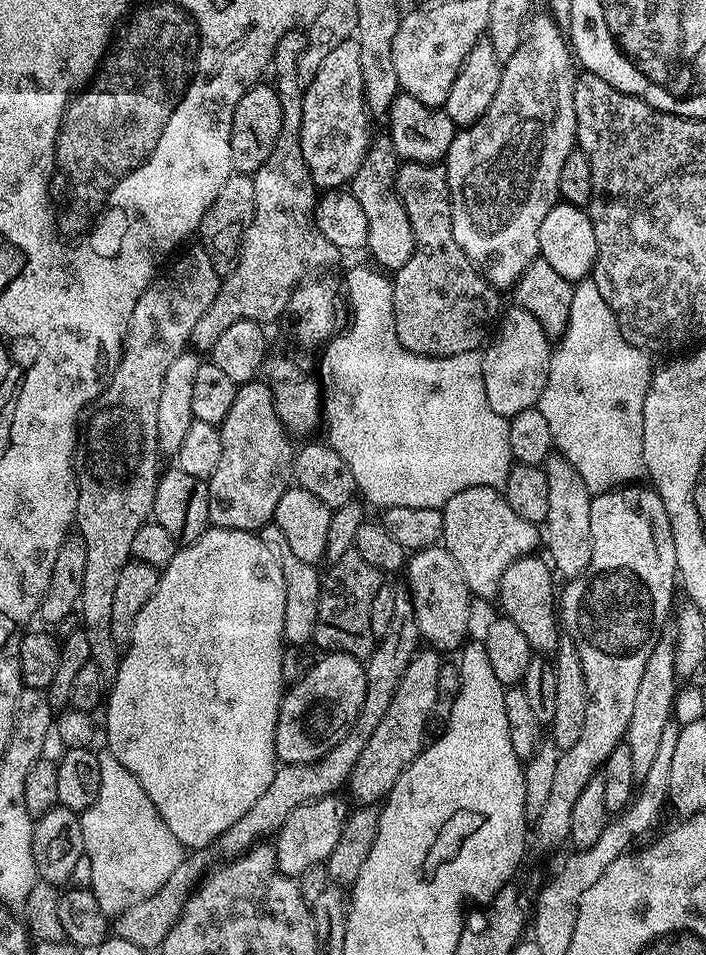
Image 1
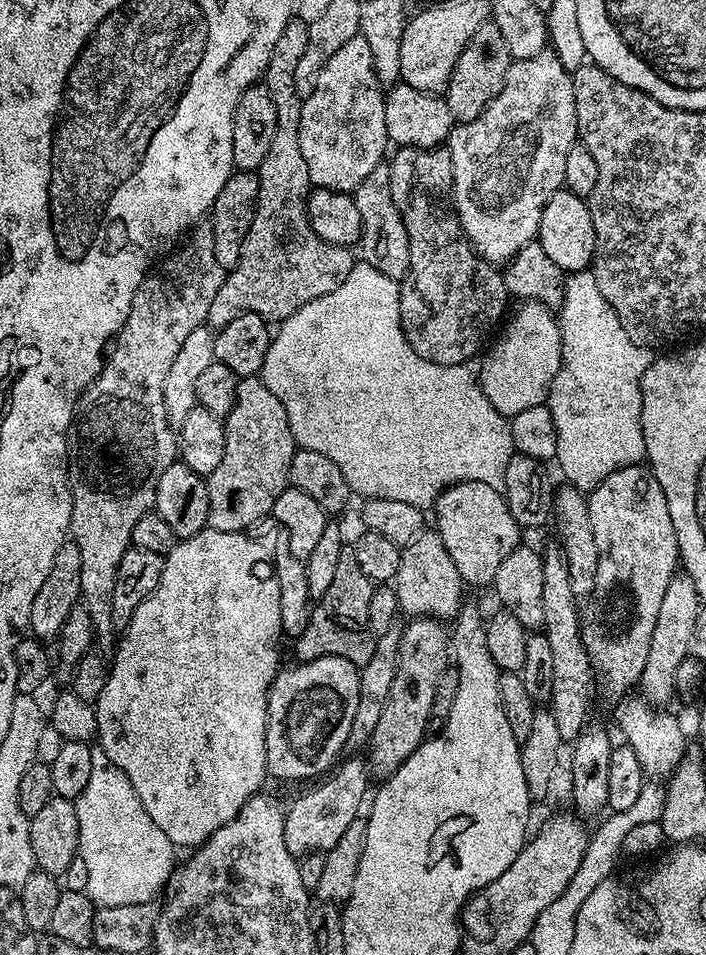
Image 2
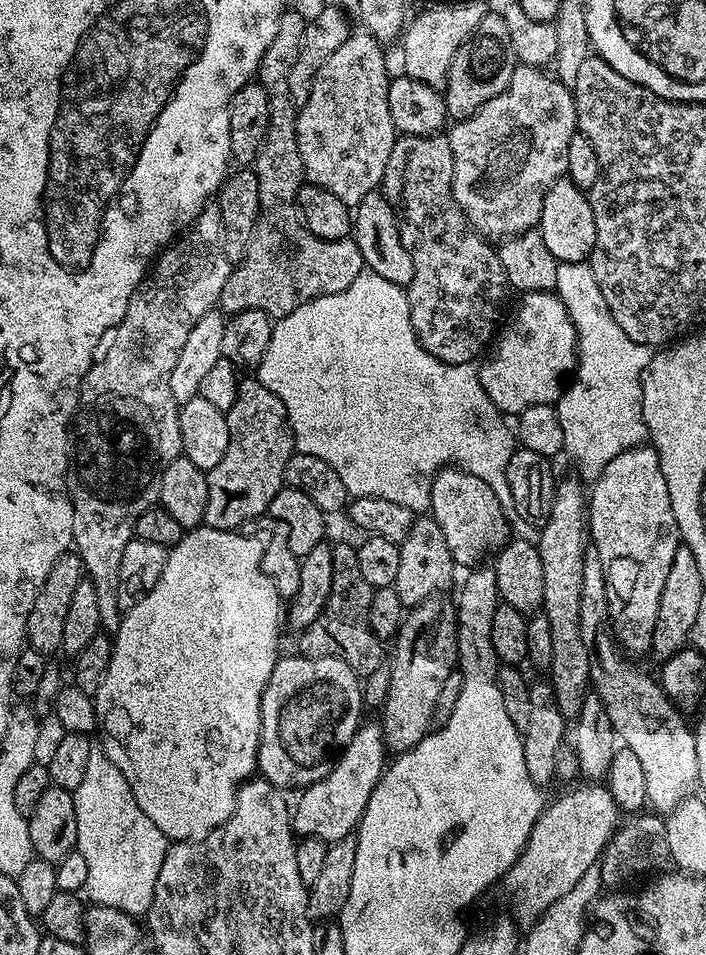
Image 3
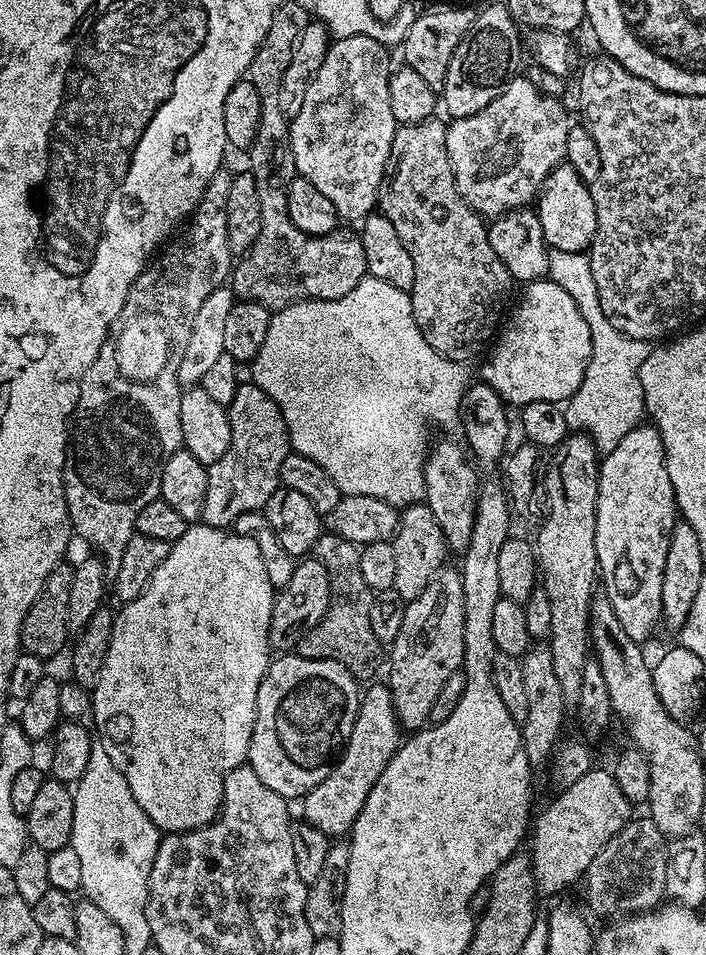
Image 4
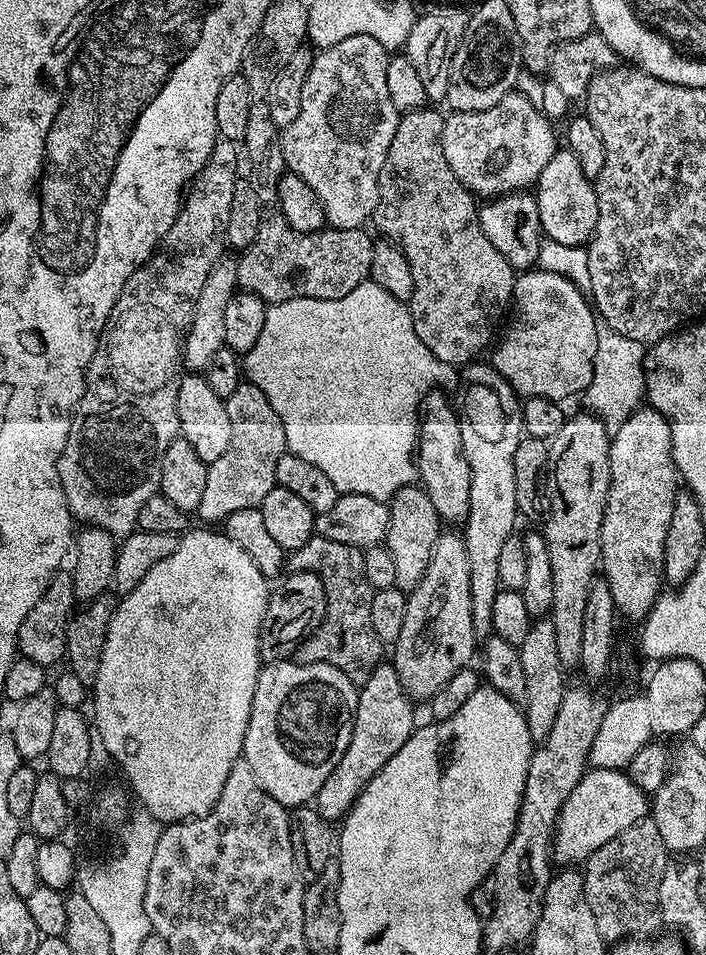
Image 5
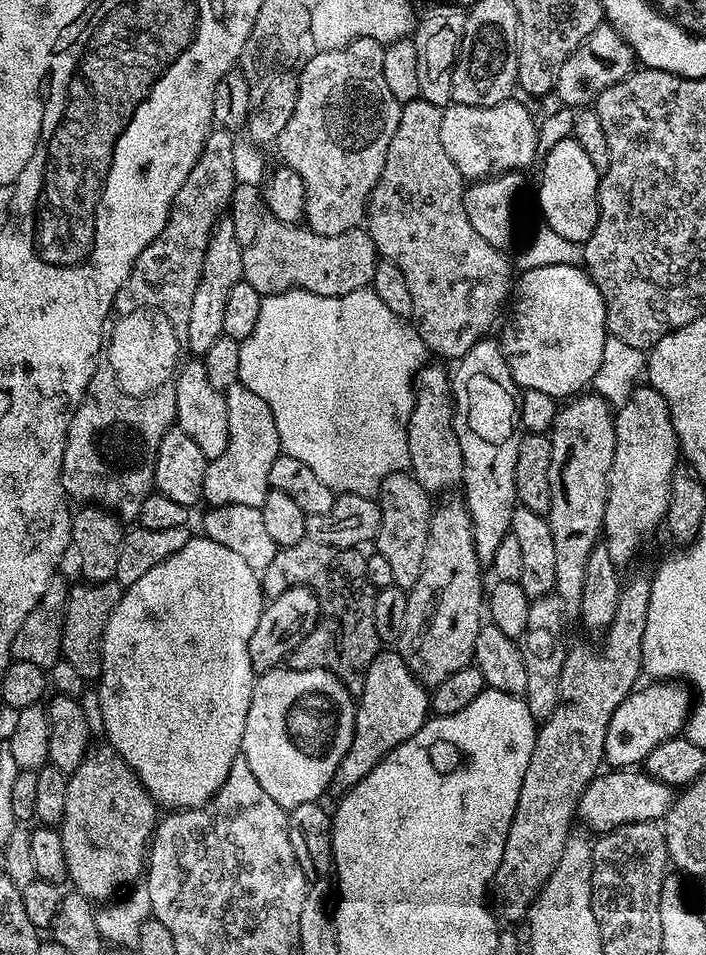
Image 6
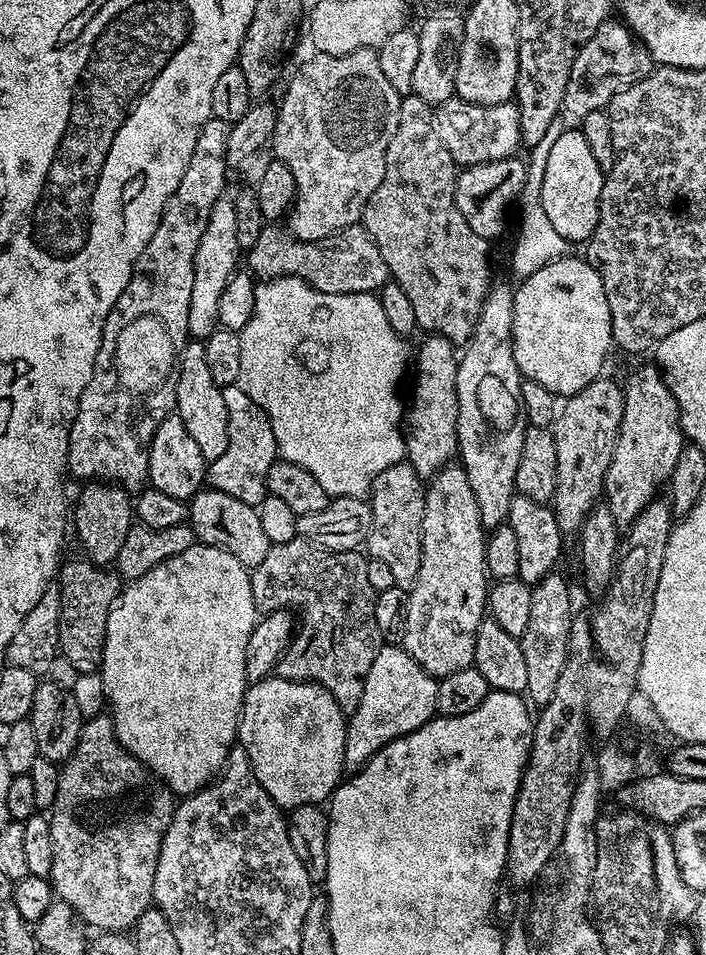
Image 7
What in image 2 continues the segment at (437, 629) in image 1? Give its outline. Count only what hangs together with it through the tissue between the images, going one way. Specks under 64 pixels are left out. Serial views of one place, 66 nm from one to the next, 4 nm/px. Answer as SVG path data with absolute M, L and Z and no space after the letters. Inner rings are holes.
M435 530L420 532L414 542L401 548L394 587L400 612L408 618L428 616L448 622L459 614L466 600L464 579L458 574L458 566L454 566L454 558L450 558L450 550L446 550L446 542L442 542L440 533Z

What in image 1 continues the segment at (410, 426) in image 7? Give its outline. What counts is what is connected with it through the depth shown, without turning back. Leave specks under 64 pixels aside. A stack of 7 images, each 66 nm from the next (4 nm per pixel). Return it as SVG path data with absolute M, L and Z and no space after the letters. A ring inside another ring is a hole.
M470 486L466 490L462 490L458 494L454 494L454 498L450 498L450 502L446 502L443 506L444 514L444 534L442 537L443 547L454 558L454 563L458 565L458 570L462 570L462 579L466 581L466 586L472 591L473 597L488 600L497 595L500 590L500 579L506 570L506 566L510 566L510 562L514 562L523 556L531 556L539 549L542 544L542 532L537 525L526 522L526 518L514 514L514 510L510 510L508 501L497 489L487 488L486 486Z

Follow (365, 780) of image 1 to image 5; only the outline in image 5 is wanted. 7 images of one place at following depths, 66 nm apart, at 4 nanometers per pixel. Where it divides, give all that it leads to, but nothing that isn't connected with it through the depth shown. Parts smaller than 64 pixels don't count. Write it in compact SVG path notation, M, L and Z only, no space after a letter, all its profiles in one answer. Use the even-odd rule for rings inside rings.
M445 531L438 538L436 548L430 558L430 566L418 582L418 586L407 593L408 605L406 606L406 618L402 621L402 634L398 634L394 647L391 649L390 663L396 669L398 678L402 682L404 692L411 696L413 701L431 701L442 686L458 670L469 667L473 663L472 655L478 652L478 637L472 625L472 611L470 610L470 562L466 558L466 546L463 535Z

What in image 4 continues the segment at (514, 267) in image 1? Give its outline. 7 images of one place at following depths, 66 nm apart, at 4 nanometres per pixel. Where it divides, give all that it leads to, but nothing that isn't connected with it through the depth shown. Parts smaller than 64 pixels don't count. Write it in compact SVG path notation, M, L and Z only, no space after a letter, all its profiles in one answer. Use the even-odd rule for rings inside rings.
M513 78L502 94L486 106L486 110L478 110L478 114L461 120L452 120L447 125L446 150L450 154L458 194L462 194L464 201L485 218L505 216L516 208L529 207L539 197L544 179L559 164L565 163L566 134L570 127L567 110L554 97L540 92L534 81L520 79Z

